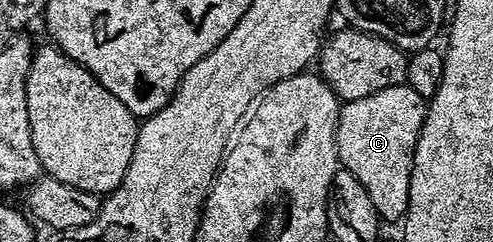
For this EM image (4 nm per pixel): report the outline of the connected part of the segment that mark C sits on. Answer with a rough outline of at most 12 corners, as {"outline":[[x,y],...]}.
{"outline":[[406,84],[343,102],[339,166],[384,223],[407,217],[427,102]]}

